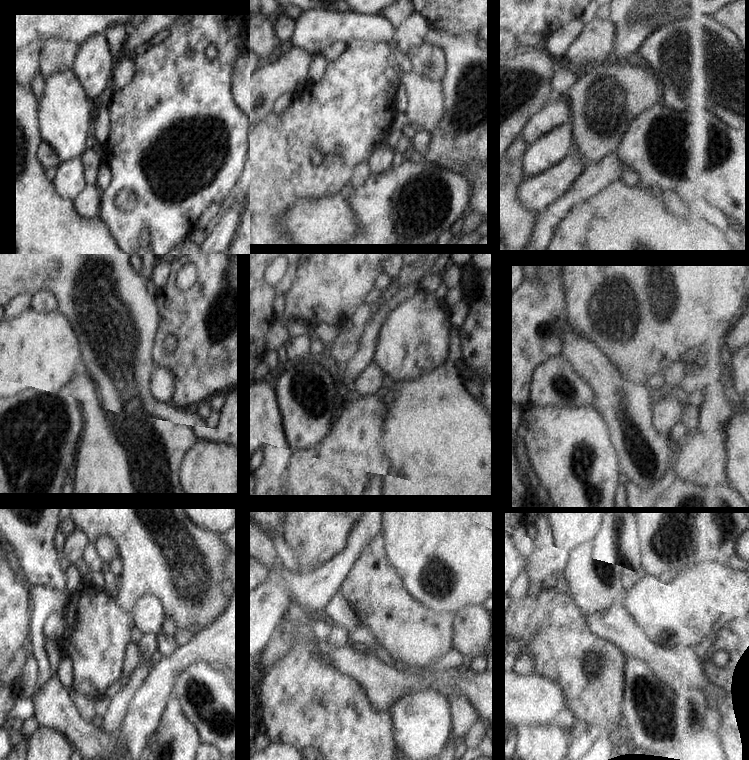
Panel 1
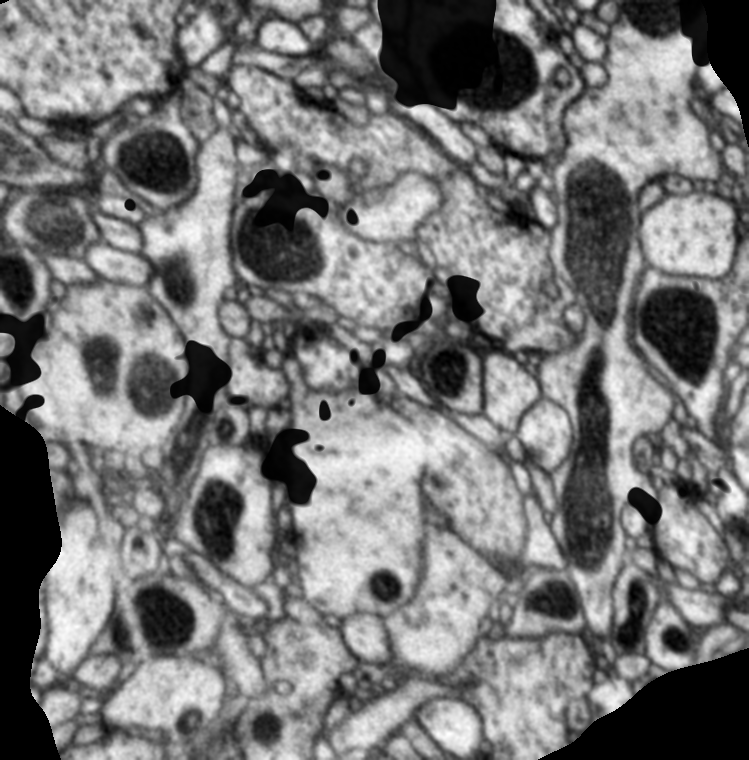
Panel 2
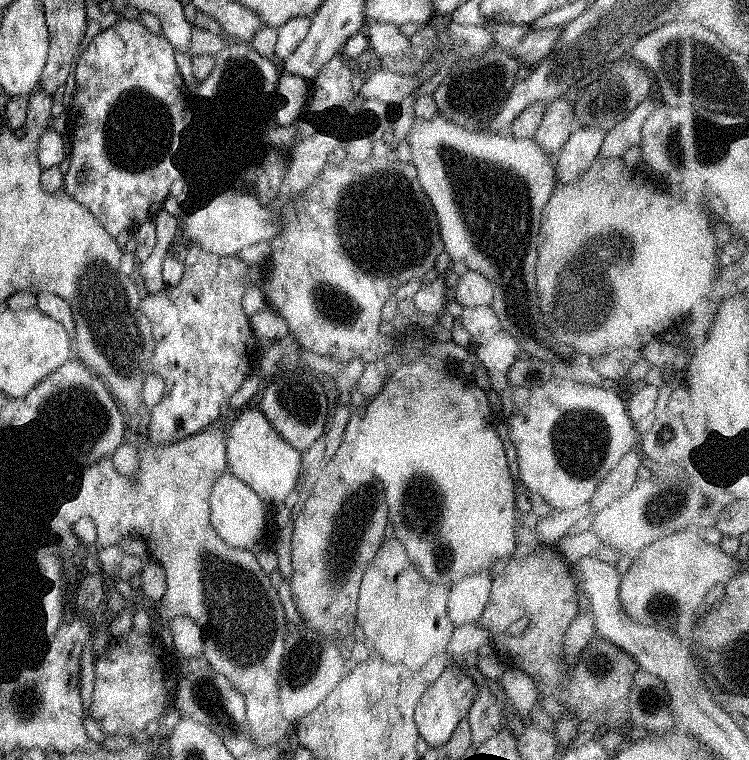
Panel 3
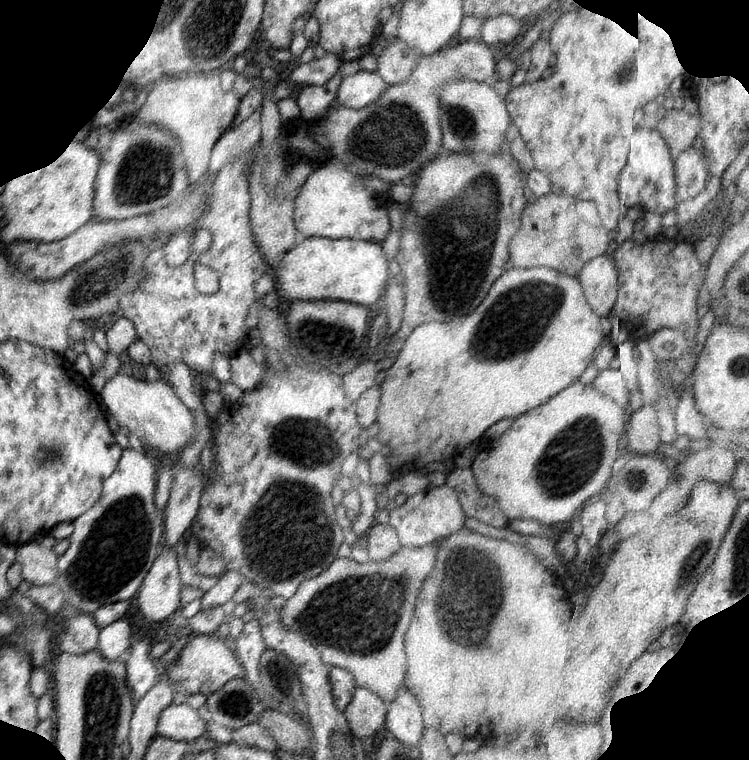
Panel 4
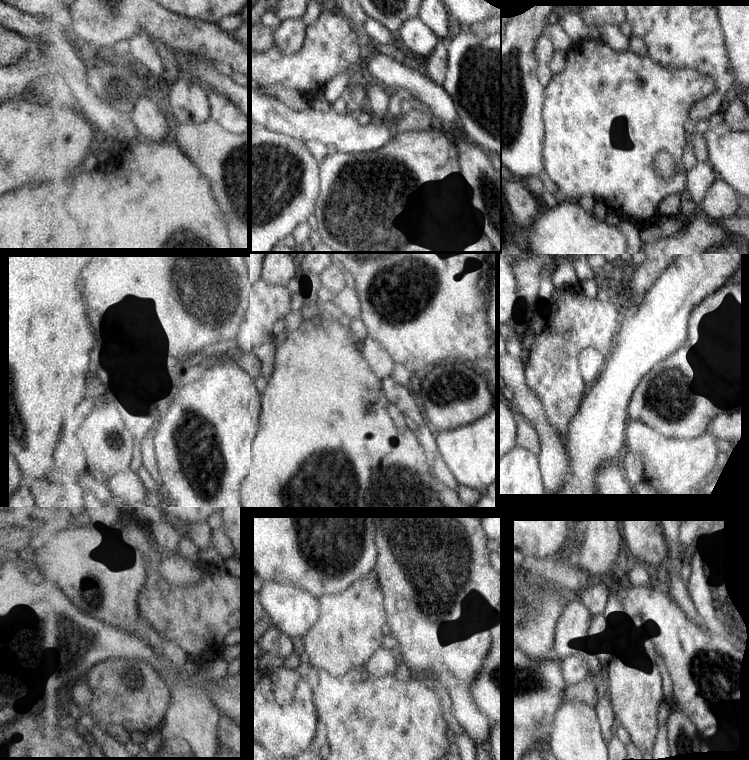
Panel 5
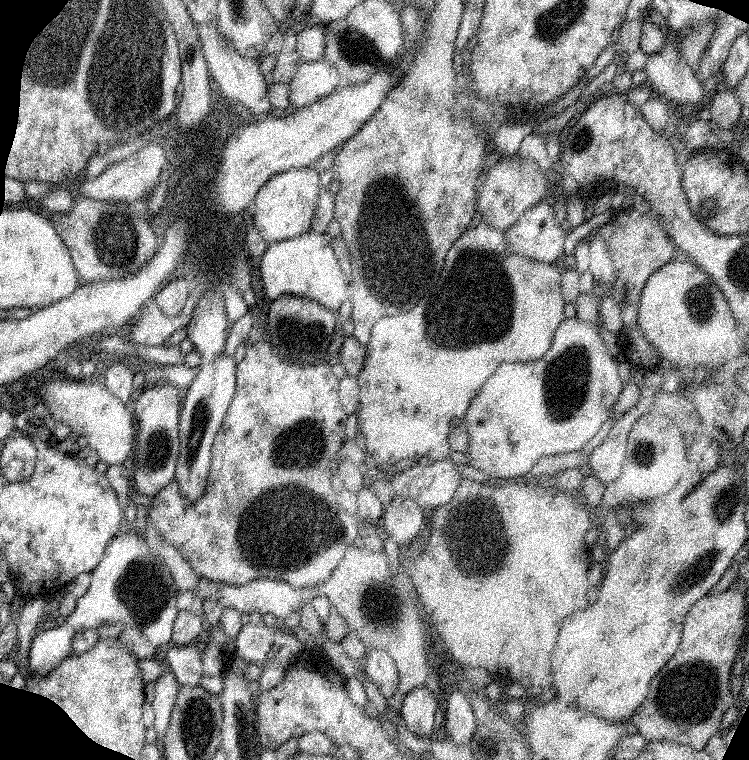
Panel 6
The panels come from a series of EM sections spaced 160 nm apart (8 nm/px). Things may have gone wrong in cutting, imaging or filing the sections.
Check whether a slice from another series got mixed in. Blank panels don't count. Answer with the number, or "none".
none

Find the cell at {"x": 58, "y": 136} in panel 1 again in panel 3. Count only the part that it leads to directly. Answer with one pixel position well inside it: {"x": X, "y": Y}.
{"x": 19, "y": 44}

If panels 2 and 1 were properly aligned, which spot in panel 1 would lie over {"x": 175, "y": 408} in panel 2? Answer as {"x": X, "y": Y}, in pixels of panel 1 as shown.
{"x": 596, "y": 345}

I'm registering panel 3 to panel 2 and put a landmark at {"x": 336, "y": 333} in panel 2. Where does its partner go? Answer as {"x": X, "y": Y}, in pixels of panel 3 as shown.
{"x": 386, "y": 332}

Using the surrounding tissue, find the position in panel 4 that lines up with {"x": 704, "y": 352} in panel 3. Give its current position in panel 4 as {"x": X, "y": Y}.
{"x": 620, "y": 575}

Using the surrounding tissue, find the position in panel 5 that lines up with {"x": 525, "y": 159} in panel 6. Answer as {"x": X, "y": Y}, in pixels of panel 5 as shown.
{"x": 347, "y": 667}

